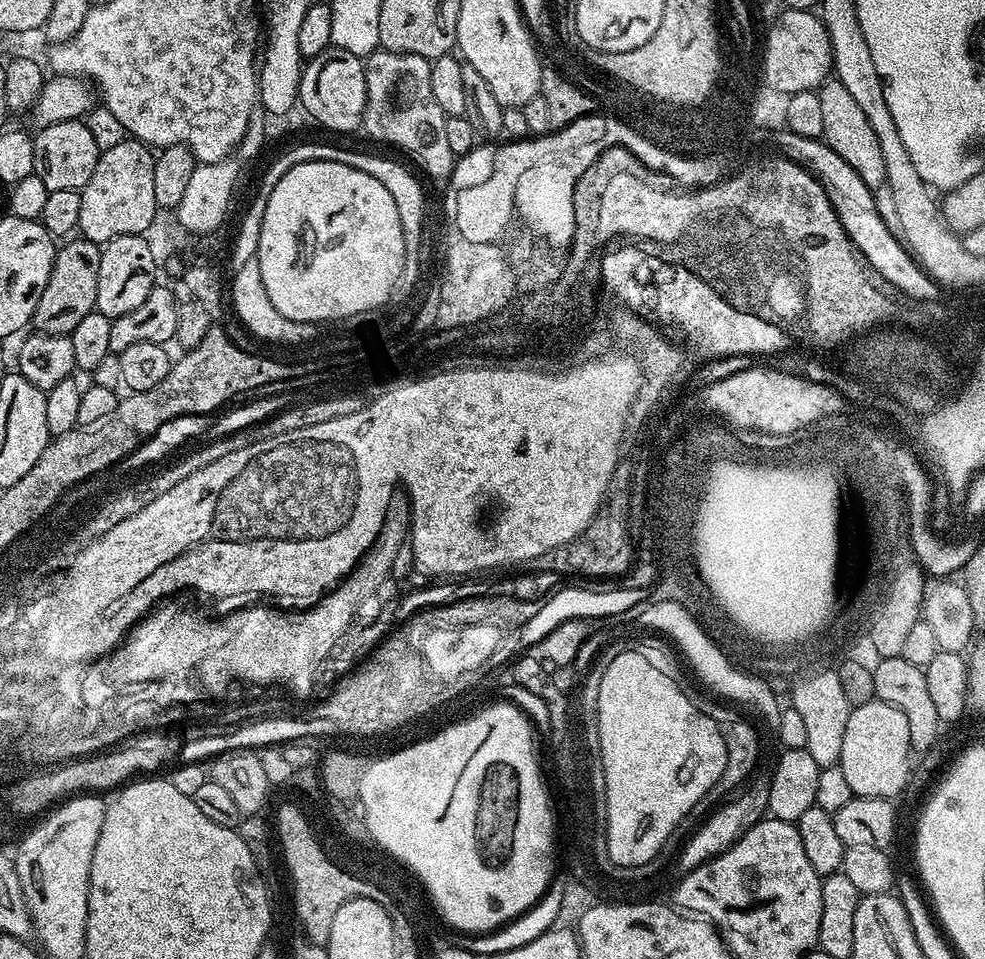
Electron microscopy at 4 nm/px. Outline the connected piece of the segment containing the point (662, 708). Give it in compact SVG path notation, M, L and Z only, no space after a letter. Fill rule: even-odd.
M633 654L620 656L616 663L612 664L608 674L604 677L603 688L598 689L597 700L597 726L600 735L600 757L604 767L605 776L605 806L606 806L606 843L610 862L620 867L638 867L650 863L663 848L663 844L675 833L677 826L683 819L691 814L691 808L695 806L703 795L722 778L722 770L726 770L726 742L721 725L715 724L682 689L676 685L677 681L663 673L662 669L655 669L647 660L641 660L641 656Z

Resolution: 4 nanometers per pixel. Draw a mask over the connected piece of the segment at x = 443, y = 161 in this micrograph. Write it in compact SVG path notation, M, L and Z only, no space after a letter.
M377 50L367 57L364 65L366 110L362 128L374 139L408 152L407 159L425 177L433 176L444 182L452 173L454 157L446 138L448 117L442 106L438 106L434 90L430 86L431 69L432 61L418 54Z

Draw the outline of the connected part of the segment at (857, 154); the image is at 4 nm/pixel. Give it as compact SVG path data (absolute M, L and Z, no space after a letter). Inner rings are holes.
M829 78L820 85L818 91L822 102L824 143L830 146L830 150L835 150L845 162L850 162L850 166L854 166L858 178L862 178L868 188L879 189L879 184L881 187L885 183L886 162L882 162L882 146L866 119L866 113L858 107L857 100L847 92L840 80Z

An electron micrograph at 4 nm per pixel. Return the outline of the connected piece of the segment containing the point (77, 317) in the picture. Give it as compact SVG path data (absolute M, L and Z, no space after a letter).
M68 238L56 249L54 266L50 270L50 282L38 298L38 306L32 315L31 327L45 336L71 336L74 326L96 311L98 298L98 262L101 245L83 238Z

